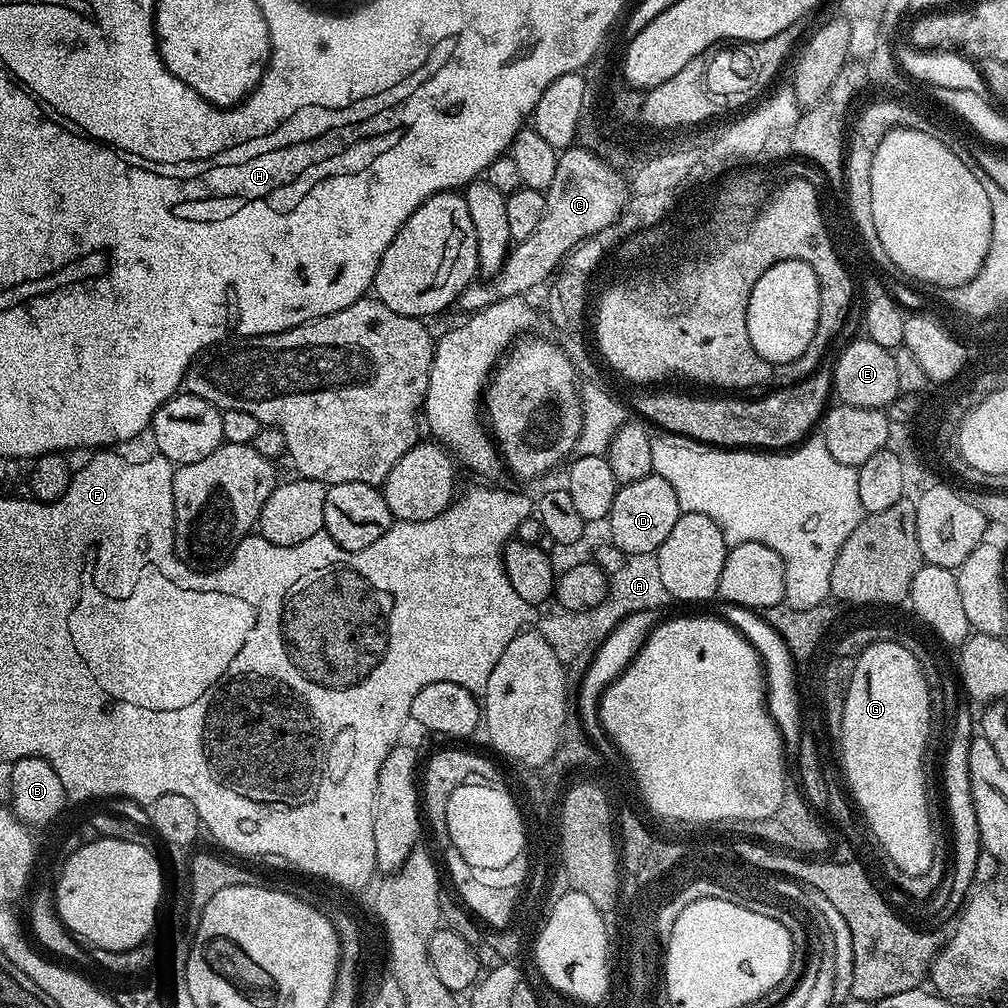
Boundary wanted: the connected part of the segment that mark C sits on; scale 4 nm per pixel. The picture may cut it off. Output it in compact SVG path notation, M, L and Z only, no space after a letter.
M573 146L563 149L557 155L554 182L550 182L548 191L544 193L546 210L542 214L542 222L538 222L538 230L534 230L530 238L519 241L509 251L506 262L494 278L481 279L461 290L458 308L464 314L482 310L502 298L528 294L531 288L538 287L545 279L544 284L553 275L560 253L575 244L581 236L589 238L597 233L615 216L621 198L617 169L588 151L592 150L584 146Z

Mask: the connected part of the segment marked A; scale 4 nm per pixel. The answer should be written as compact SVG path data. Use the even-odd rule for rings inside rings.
M638 554L629 556L622 570L610 576L608 582L608 597L598 606L590 610L575 612L566 610L560 604L552 602L541 611L538 616L538 630L554 654L558 654L558 662L562 662L565 671L573 671L576 660L582 656L587 657L605 641L610 633L614 631L630 614L639 612L656 612L663 609L664 586L662 574L658 570L658 562L653 554Z

